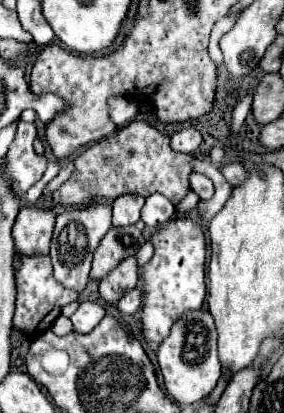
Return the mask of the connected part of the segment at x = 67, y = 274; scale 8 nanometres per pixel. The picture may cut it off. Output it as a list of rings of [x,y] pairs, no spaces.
[[[95,203],[87,209],[71,209],[71,211],[57,215],[49,257],[53,263],[53,275],[61,285],[73,291],[85,289],[89,281],[93,251],[97,249],[99,241],[105,237],[109,229],[111,229],[111,207],[105,203]]]

